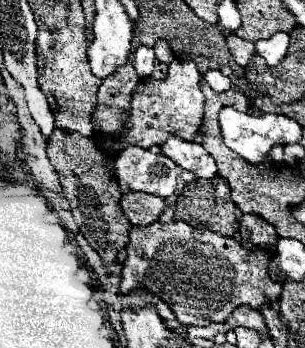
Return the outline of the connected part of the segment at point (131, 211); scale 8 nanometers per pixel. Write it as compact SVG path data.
M129 190L127 194L121 196L121 208L133 226L147 226L155 222L161 216L163 206L165 206L165 200L153 194Z

